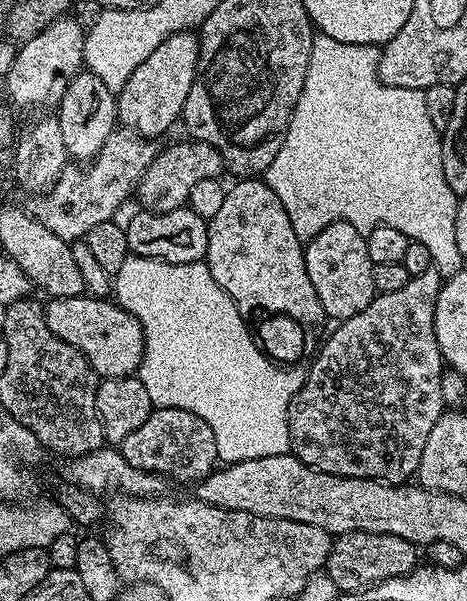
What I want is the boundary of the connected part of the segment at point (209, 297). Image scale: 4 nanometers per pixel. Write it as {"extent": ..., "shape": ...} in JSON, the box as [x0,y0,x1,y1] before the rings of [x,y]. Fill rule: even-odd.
{"extent":[112,257,306,463],"shape":[[[147,257],[126,258],[124,267],[112,277],[113,300],[140,323],[144,331],[144,355],[137,378],[144,383],[148,399],[160,409],[192,411],[216,435],[216,451],[222,463],[264,459],[268,455],[290,453],[288,407],[306,381],[306,369],[283,367],[262,352],[238,305],[212,279],[205,260],[168,263]]]}

